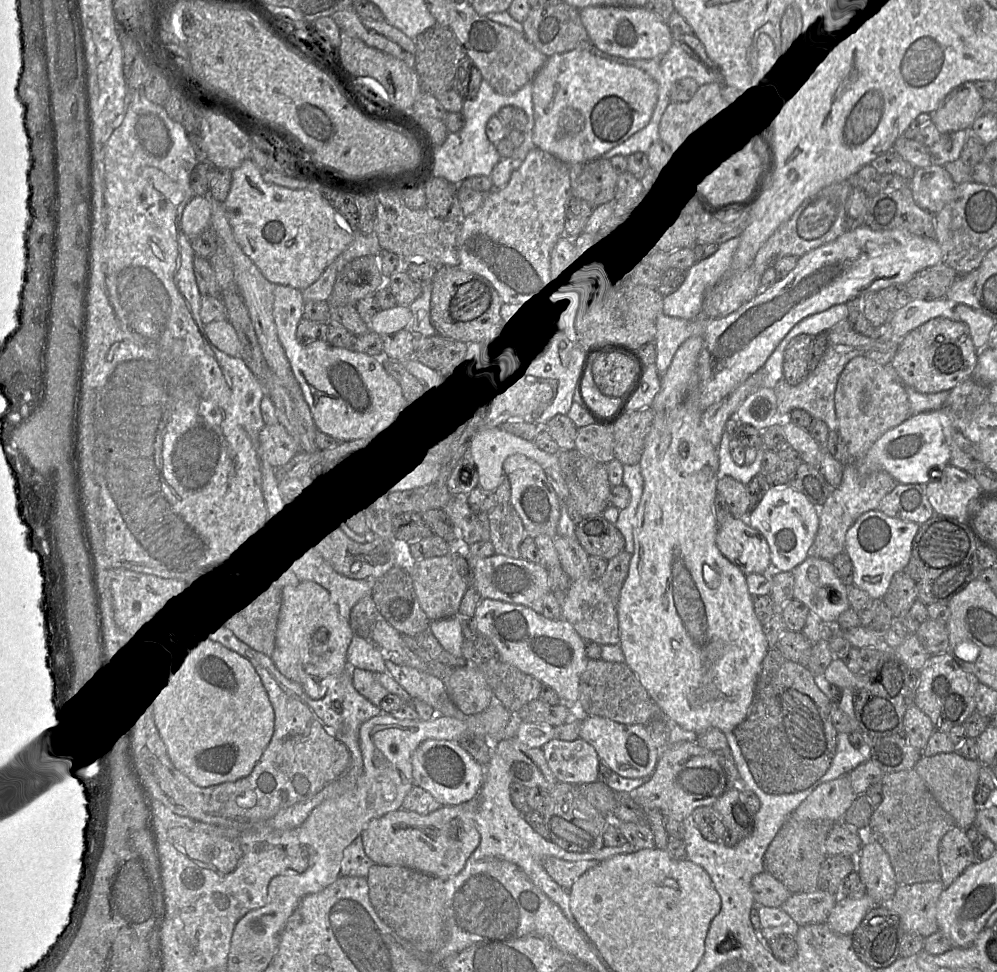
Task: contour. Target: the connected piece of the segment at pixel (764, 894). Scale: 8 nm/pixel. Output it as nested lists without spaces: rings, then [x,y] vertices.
[[[764,871],[753,877],[751,890],[755,905],[781,908],[782,904],[791,896],[783,883]]]

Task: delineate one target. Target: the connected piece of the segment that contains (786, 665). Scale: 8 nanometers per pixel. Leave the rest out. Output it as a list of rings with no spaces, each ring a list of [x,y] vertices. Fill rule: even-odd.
[[[775,648],[768,649],[747,715],[732,733],[750,777],[752,773],[758,785],[768,792],[809,788],[826,773],[837,746],[837,732],[831,722],[831,701],[815,685],[814,677],[806,666],[785,658]]]

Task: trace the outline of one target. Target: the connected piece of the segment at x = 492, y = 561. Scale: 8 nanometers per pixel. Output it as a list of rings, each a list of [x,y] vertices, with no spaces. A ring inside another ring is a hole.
[[[494,553],[487,557],[468,556],[472,571],[472,583],[481,598],[489,598],[514,604],[525,605],[541,613],[543,600],[551,591],[547,569],[540,563],[522,557],[513,558]]]

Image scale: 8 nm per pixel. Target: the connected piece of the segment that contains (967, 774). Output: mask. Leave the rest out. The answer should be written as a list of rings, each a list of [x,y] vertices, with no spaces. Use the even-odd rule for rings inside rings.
[[[953,751],[934,756],[921,756],[913,769],[922,778],[938,804],[952,816],[956,827],[967,829],[973,826],[979,808],[974,800],[974,794],[981,767],[978,759],[966,759]]]

